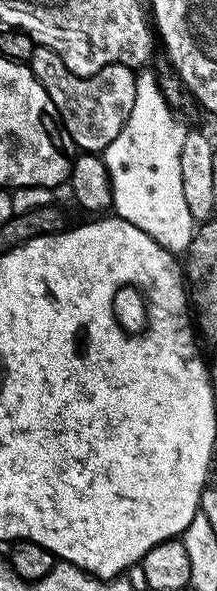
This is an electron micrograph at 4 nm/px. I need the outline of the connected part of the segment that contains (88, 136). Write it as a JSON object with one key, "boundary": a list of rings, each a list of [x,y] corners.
{"boundary":[[[40,45],[34,51],[31,65],[33,75],[41,81],[43,88],[47,88],[47,96],[51,96],[51,100],[55,104],[57,116],[61,119],[62,126],[65,127],[68,141],[74,147],[77,145],[77,150],[81,152],[105,151],[107,144],[111,144],[111,140],[115,140],[115,136],[119,136],[123,124],[127,124],[127,116],[131,116],[131,108],[135,108],[135,80],[137,79],[137,74],[134,67],[108,66],[91,76],[80,78],[61,63],[61,58],[56,52],[44,45]]]}

